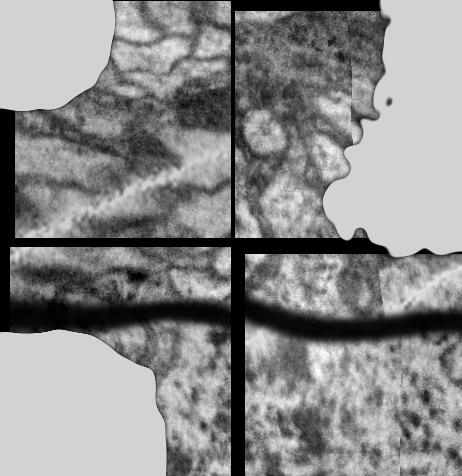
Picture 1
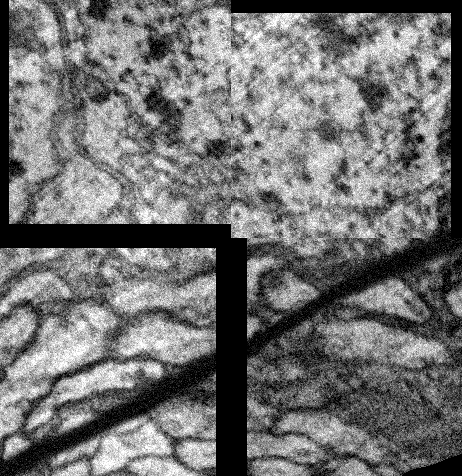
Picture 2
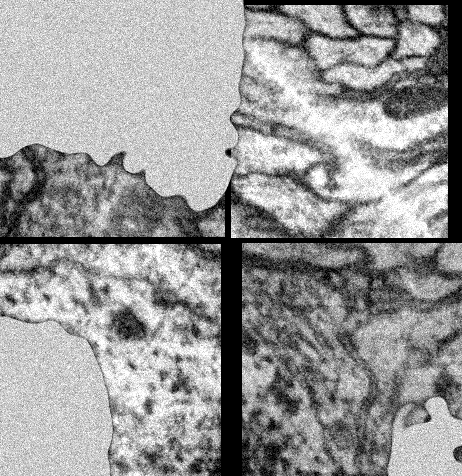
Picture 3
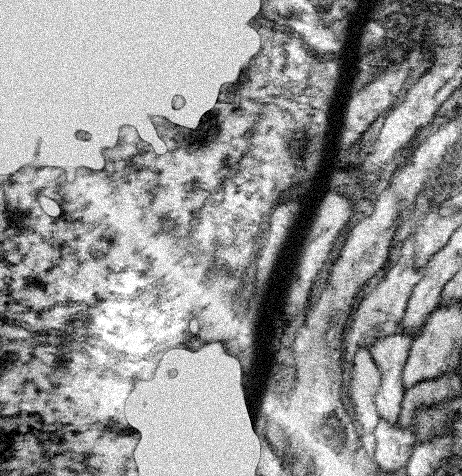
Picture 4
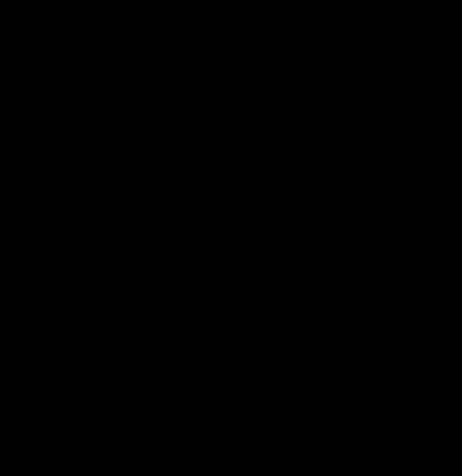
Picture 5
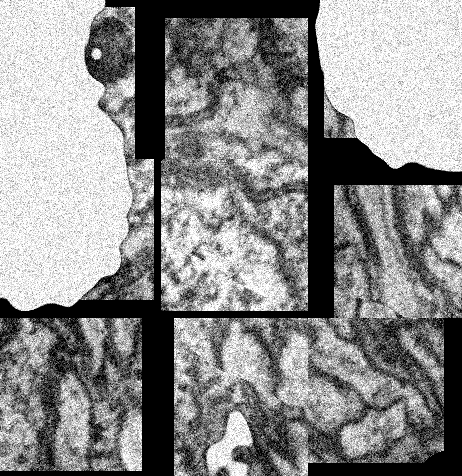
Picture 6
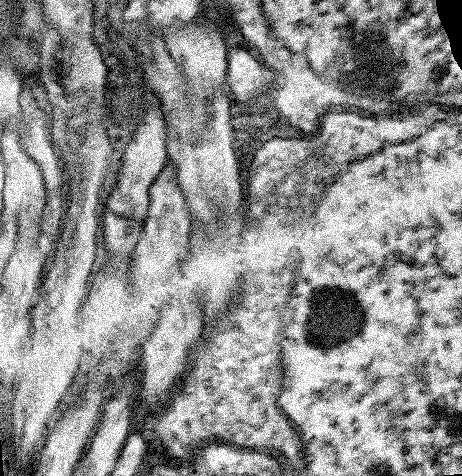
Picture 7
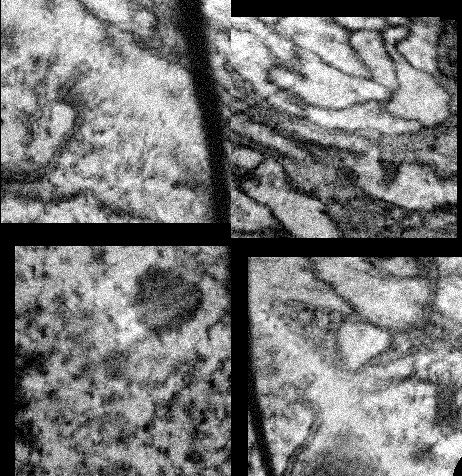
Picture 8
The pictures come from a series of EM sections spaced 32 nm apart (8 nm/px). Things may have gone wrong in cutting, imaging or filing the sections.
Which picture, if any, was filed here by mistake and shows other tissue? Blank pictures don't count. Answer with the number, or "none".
none

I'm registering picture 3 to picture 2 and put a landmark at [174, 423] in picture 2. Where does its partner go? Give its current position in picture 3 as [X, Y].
[303, 62]

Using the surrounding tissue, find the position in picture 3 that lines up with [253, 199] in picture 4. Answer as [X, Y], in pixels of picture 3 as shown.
[190, 270]

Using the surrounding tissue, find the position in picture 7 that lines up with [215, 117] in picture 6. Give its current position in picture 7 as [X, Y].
[326, 99]

